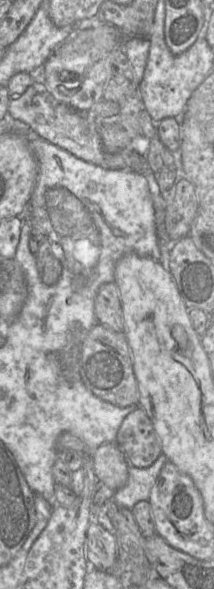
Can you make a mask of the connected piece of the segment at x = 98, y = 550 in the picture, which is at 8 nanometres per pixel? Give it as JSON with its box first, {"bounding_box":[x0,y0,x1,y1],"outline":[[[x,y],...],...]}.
{"bounding_box":[85,520,118,571],"outline":[[[95,520],[90,522],[87,529],[85,556],[91,565],[101,571],[110,571],[118,560],[114,533]]]}

